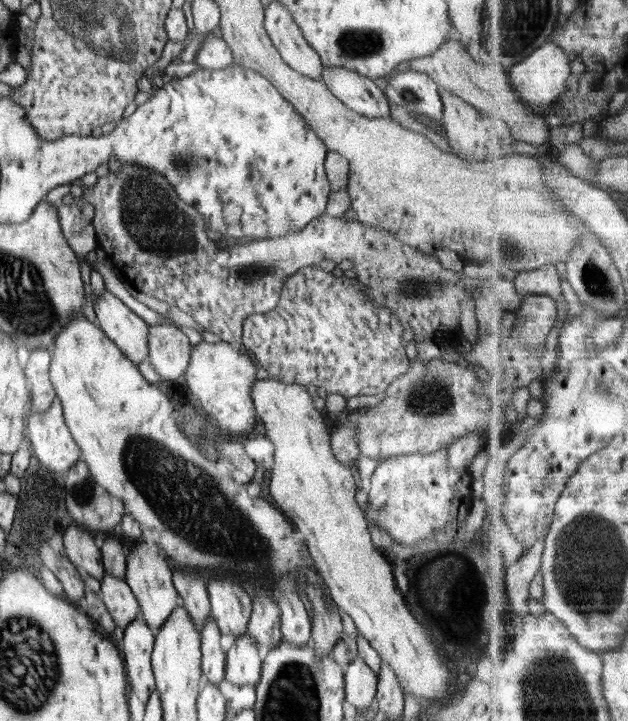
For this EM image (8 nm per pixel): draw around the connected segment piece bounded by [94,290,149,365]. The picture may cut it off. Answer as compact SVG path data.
M105 292L94 300L98 324L107 338L134 364L149 355L149 325L128 309L116 296Z

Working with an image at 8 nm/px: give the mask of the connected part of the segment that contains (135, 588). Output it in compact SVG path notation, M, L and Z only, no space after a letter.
M144 540L131 545L130 552L127 555L125 580L138 600L144 622L155 633L166 622L170 614L174 612L174 608L178 604L179 594L173 585L174 577L174 570L171 569L167 557L160 551L158 545Z

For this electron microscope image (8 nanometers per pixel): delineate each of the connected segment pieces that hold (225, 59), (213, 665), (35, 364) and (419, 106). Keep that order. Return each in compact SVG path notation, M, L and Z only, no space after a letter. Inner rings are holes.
M209 33L204 35L202 40L202 46L198 48L194 58L198 66L205 69L218 70L225 69L234 63L230 47L223 38L218 38Z
M209 617L201 634L202 675L207 682L225 683L226 653L220 646L222 632L214 618Z
M35 348L24 369L31 389L32 408L40 413L48 410L54 398L57 397L49 377L51 355L50 348Z
M416 70L394 71L383 91L394 104L403 106L410 112L422 112L426 116L430 114L430 118L439 121L443 118L443 104L438 87L427 74Z

